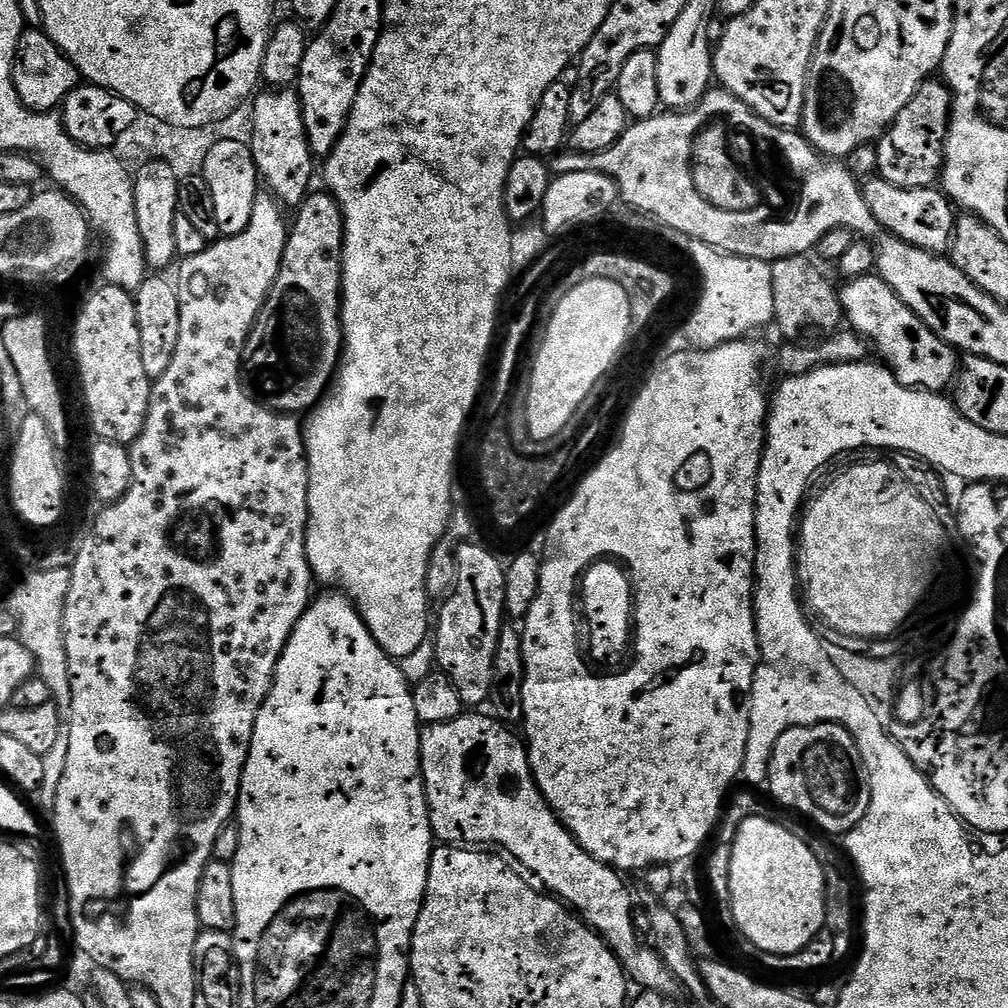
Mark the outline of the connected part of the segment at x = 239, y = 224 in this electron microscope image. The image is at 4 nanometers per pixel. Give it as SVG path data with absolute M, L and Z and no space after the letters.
M217 139L206 154L202 171L206 186L214 198L214 218L218 222L221 237L237 236L250 226L250 214L254 214L254 202L258 195L258 173L251 147L240 140Z

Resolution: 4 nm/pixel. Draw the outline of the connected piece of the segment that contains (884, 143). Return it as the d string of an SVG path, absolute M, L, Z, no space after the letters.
M940 78L925 80L876 144L879 179L903 188L933 187L942 176L944 140L951 117L952 92L948 85Z

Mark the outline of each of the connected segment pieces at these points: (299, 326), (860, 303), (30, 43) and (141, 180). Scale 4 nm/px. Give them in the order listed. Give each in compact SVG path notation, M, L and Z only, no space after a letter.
M313 191L304 197L304 201L295 209L296 221L291 221L288 241L284 257L278 270L278 278L274 278L272 289L268 291L268 296L264 299L262 310L254 322L252 332L248 336L248 341L244 344L242 353L242 372L246 377L246 387L257 400L266 408L271 408L273 412L283 412L285 414L307 413L315 409L322 397L329 391L334 377L338 371L338 365L342 355L342 345L344 343L344 333L342 331L342 293L340 290L340 254L344 250L344 215L340 213L340 207L334 197L327 191Z
M878 274L859 276L839 289L841 306L851 331L859 332L873 349L880 351L879 359L896 375L896 381L907 388L922 392L943 393L953 387L958 376L957 349L950 347L941 336L934 334L892 287Z
M25 30L20 35L20 41L14 50L12 81L20 103L27 106L29 112L48 114L51 108L59 109L81 80L79 70L65 58L63 50L43 31L32 33L32 30Z
M150 159L141 163L134 172L132 189L134 190L134 214L138 234L142 236L144 247L144 263L149 269L164 270L171 260L177 259L174 246L174 218L178 211L178 186L179 179L175 170L163 160Z

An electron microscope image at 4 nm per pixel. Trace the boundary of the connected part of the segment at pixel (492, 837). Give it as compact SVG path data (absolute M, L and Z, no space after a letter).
M461 714L450 722L429 724L420 733L420 772L424 776L433 837L444 846L465 844L505 848L500 850L507 853L525 873L533 872L541 880L539 883L551 895L557 900L563 900L581 920L588 921L588 925L612 947L612 952L620 959L625 973L635 983L637 980L641 984L641 989L665 994L675 993L678 983L667 968L666 962L656 952L655 947L648 945L647 948L640 941L643 939L641 933L636 930L633 889L628 889L628 884L624 881L627 879L621 873L588 853L576 841L574 834L570 834L567 826L557 818L556 811L546 802L542 790L532 777L525 741L517 733L516 737L512 733L515 731L495 715L468 715Z

